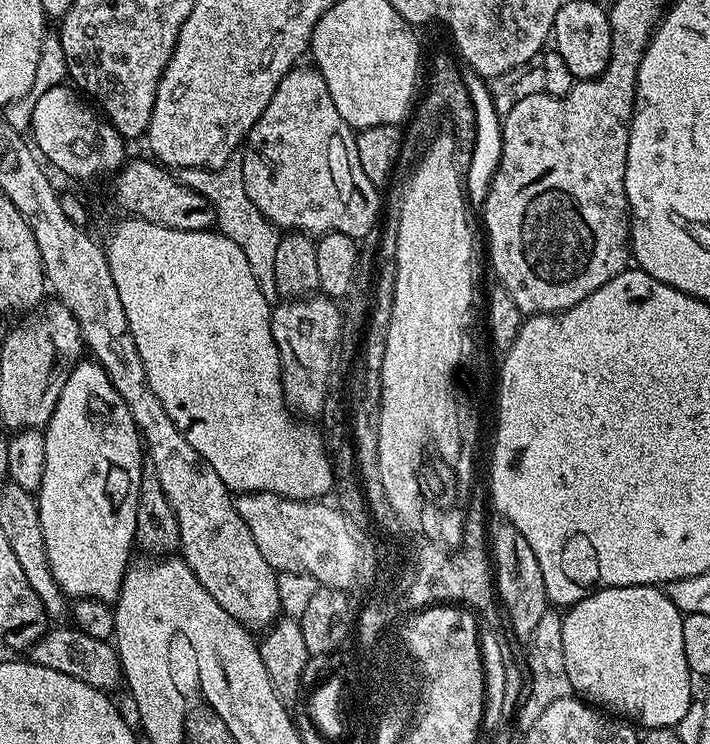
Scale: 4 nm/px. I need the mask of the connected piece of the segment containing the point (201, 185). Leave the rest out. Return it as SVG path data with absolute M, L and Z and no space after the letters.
M240 159L228 160L222 167L215 170L182 168L179 169L178 179L184 186L190 187L204 196L215 213L215 227L223 236L230 238L230 242L234 242L234 246L238 246L238 250L242 250L242 254L246 254L246 262L265 294L275 293L274 257L278 250L281 233L261 214L258 206L254 206L254 202L250 202L242 178Z

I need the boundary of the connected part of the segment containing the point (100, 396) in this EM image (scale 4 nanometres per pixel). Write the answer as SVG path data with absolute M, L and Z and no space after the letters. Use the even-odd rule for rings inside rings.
M84 358L72 367L72 372L66 378L66 386L62 386L62 394L58 394L54 414L43 433L46 470L42 470L36 505L42 522L42 538L46 542L48 569L54 574L54 582L58 582L65 597L72 600L115 602L133 559L138 486L142 482L146 456L142 451L140 432L136 429L134 418L126 402L122 402L122 394L114 390L101 364L91 358Z

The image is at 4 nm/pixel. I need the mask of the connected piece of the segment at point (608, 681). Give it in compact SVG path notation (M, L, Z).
M655 585L590 592L562 616L562 649L573 691L587 703L639 727L677 727L694 702L694 677L683 649L683 617Z

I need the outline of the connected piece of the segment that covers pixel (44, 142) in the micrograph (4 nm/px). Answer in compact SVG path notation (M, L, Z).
M54 84L50 90L46 90L36 97L30 125L30 133L32 132L30 140L34 145L35 151L49 165L52 163L58 171L65 172L66 175L73 176L76 180L96 180L99 176L106 175L107 172L109 174L115 173L126 160L126 155L124 155L126 141L124 137L118 134L118 130L114 130L114 126L109 124L107 119L101 118L95 111L92 113L83 104L85 101L81 99L75 89L68 88L60 86L60 84Z

